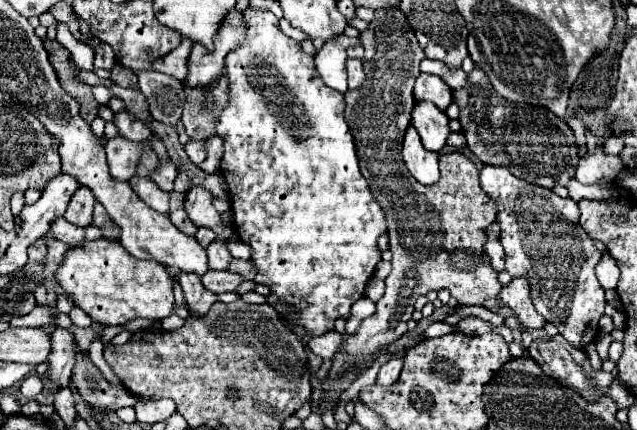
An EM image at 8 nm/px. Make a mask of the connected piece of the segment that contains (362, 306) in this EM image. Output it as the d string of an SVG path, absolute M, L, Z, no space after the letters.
M367 296L365 298L361 298L359 302L355 302L353 304L353 308L351 308L351 318L347 320L347 334L353 334L355 332L355 328L359 326L359 322L363 320L363 318L367 318L367 316L371 316L371 314L375 314L375 302L373 300L369 300Z

